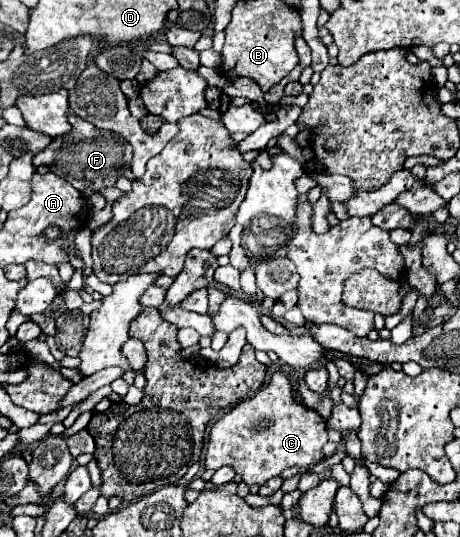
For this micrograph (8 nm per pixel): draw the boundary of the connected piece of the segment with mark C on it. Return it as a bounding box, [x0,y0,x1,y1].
[205,372,325,486]

